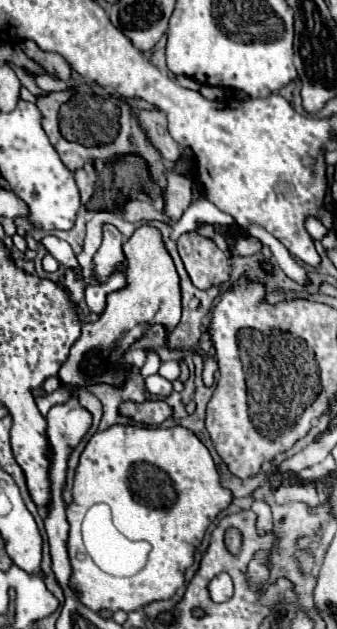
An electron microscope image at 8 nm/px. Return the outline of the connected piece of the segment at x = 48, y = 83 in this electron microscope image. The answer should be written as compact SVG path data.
M42 75L42 77L36 77L36 85L42 89L42 91L58 91L58 89L66 89L66 81L60 81L58 77L54 75Z

